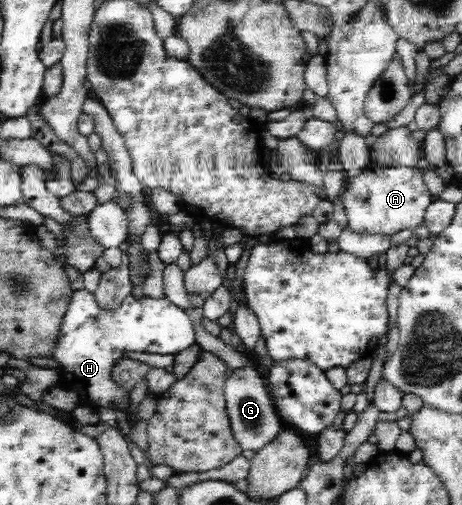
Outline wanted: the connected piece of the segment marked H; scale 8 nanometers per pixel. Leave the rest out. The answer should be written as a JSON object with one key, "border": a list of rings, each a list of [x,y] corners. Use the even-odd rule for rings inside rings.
{"border":[[[75,289],[68,296],[67,305],[54,339],[54,347],[48,352],[47,357],[38,361],[38,365],[55,367],[61,373],[58,385],[75,393],[78,407],[86,407],[95,412],[99,409],[119,411],[122,422],[127,419],[124,425],[129,425],[128,427],[133,429],[139,423],[139,406],[131,403],[131,397],[129,397],[131,392],[129,393],[123,385],[119,385],[113,379],[113,369],[117,361],[121,361],[125,355],[131,355],[131,353],[173,355],[189,347],[193,342],[195,342],[195,334],[192,321],[185,313],[185,309],[175,305],[167,296],[153,298],[143,294],[137,297],[129,293],[117,307],[107,308],[99,303],[95,293],[87,289],[79,289],[79,291]]]}

